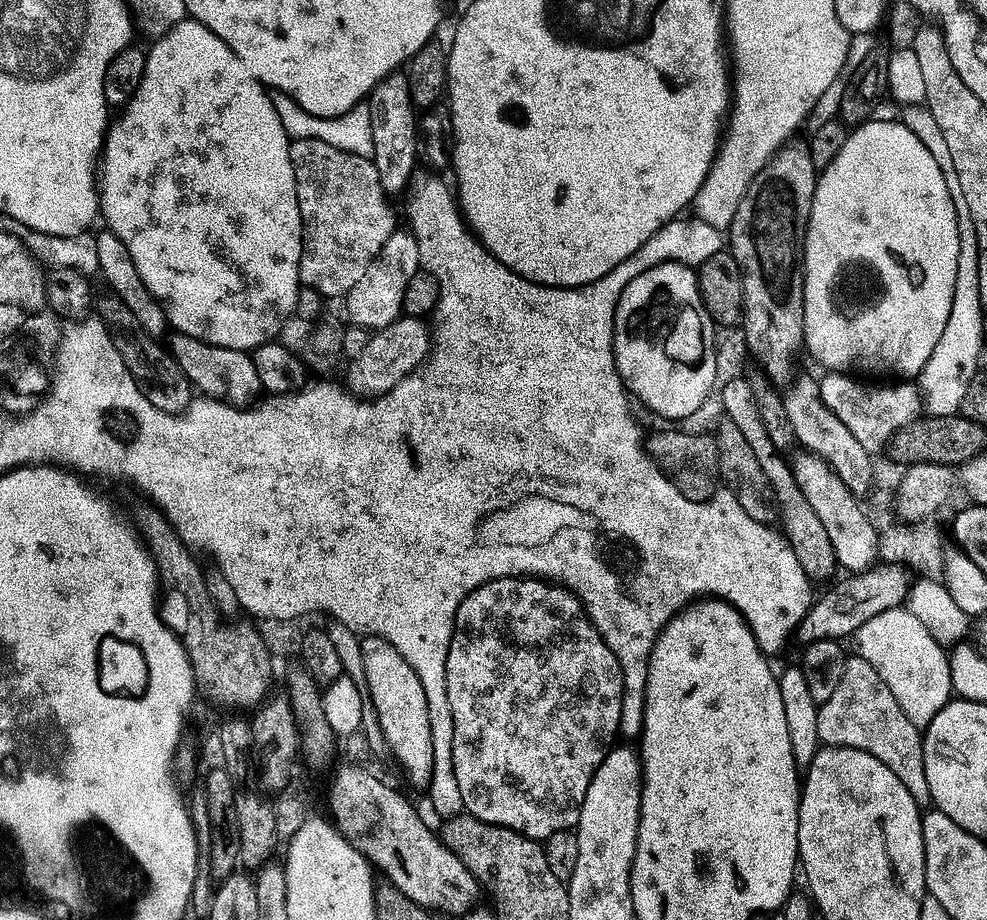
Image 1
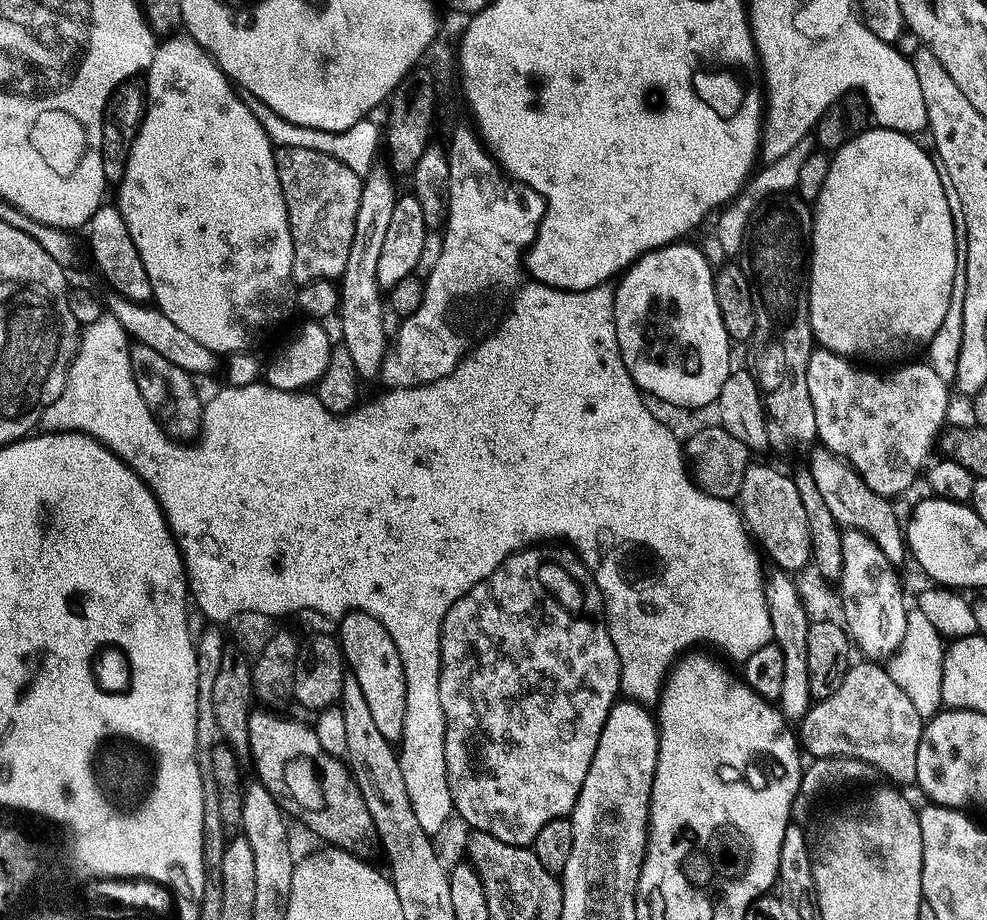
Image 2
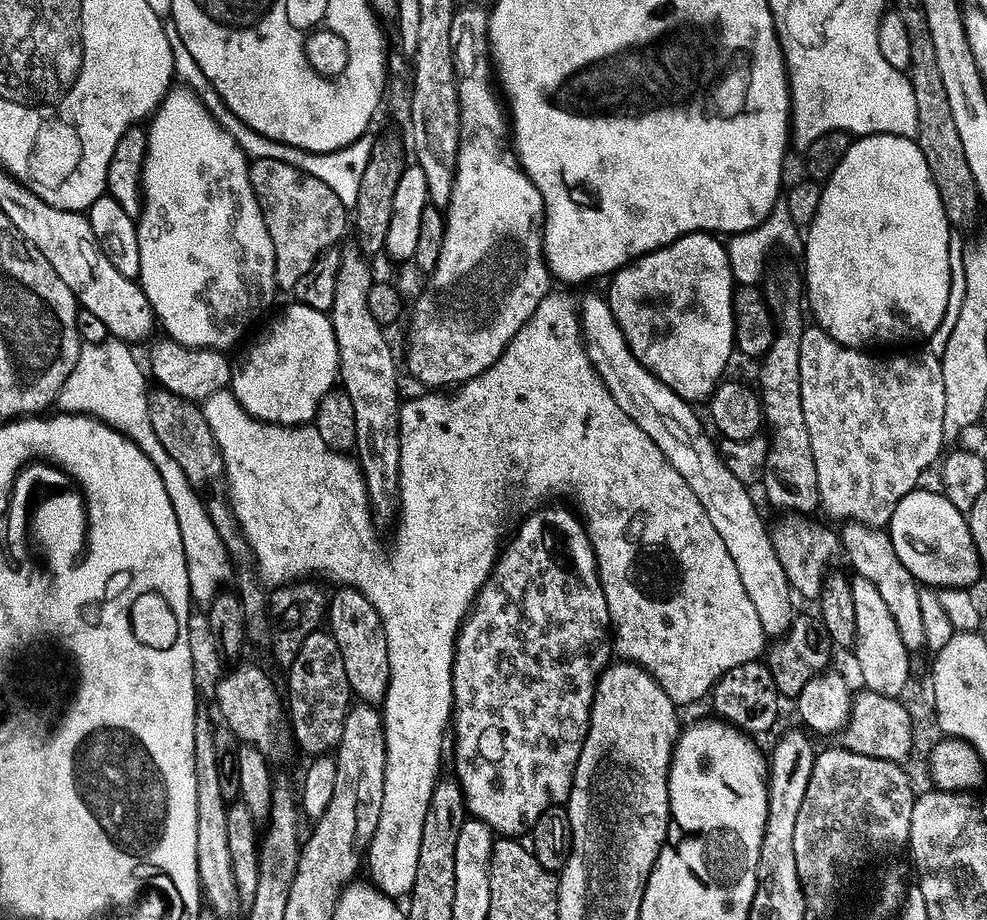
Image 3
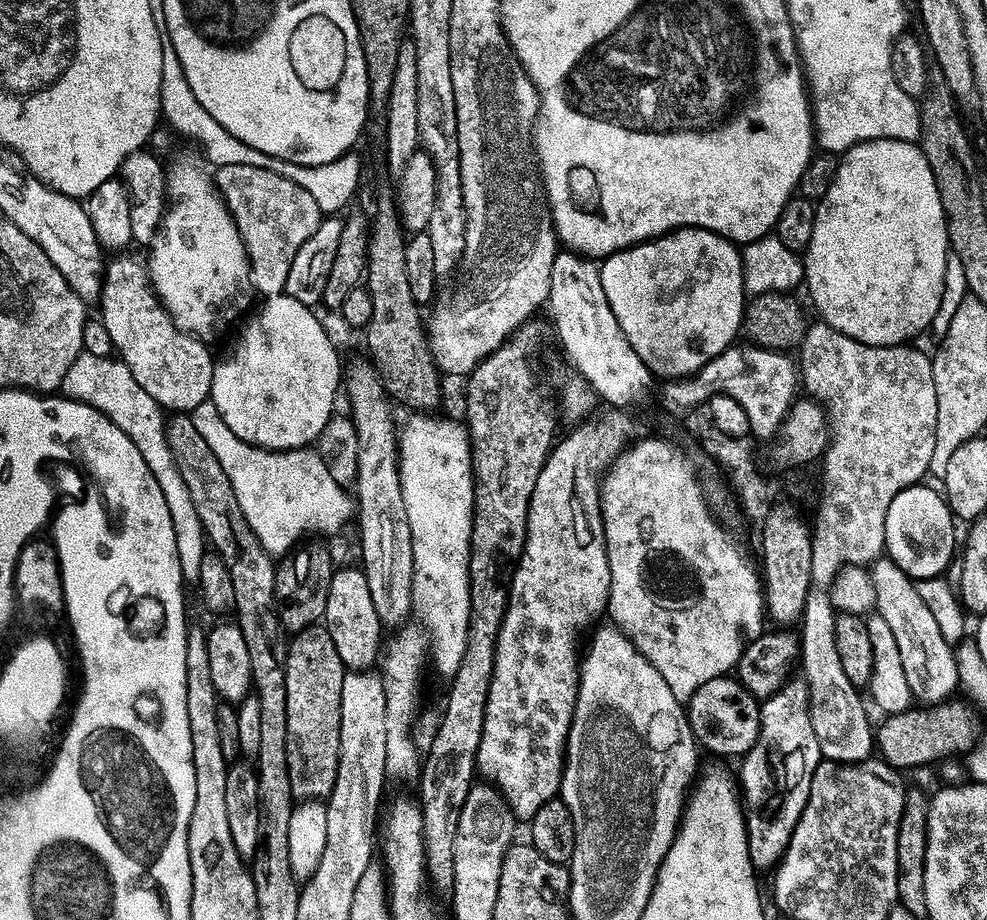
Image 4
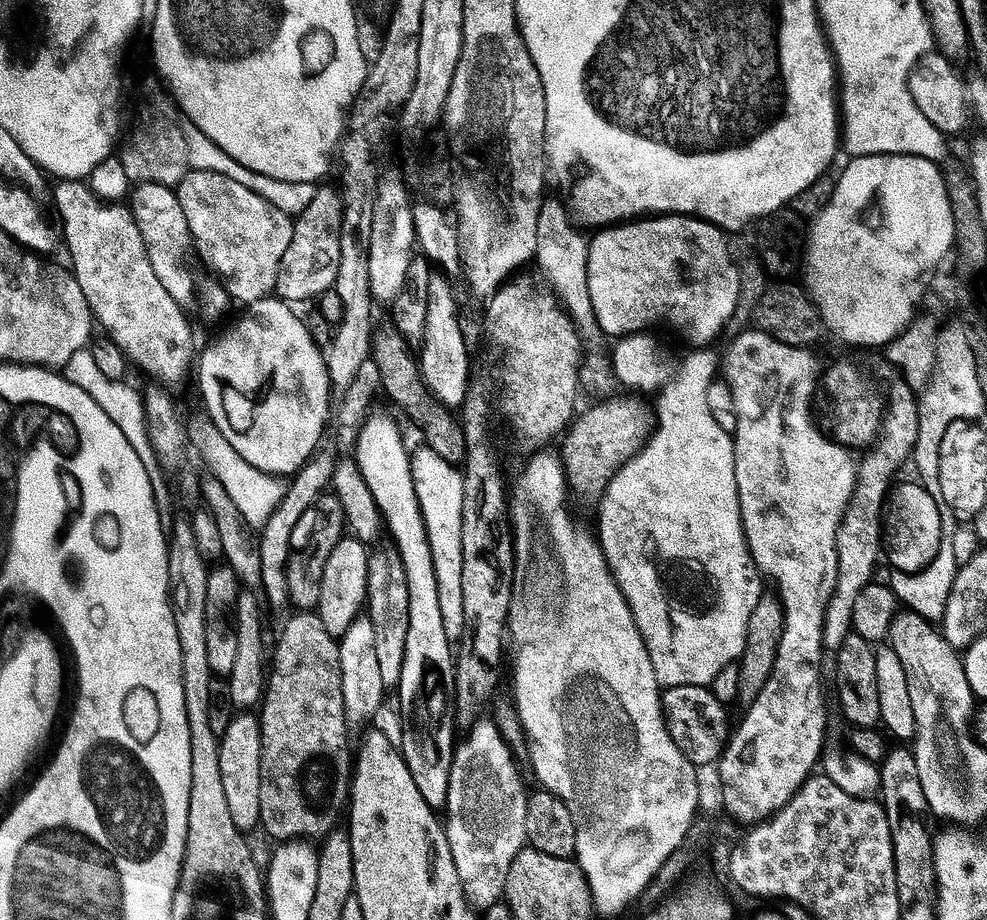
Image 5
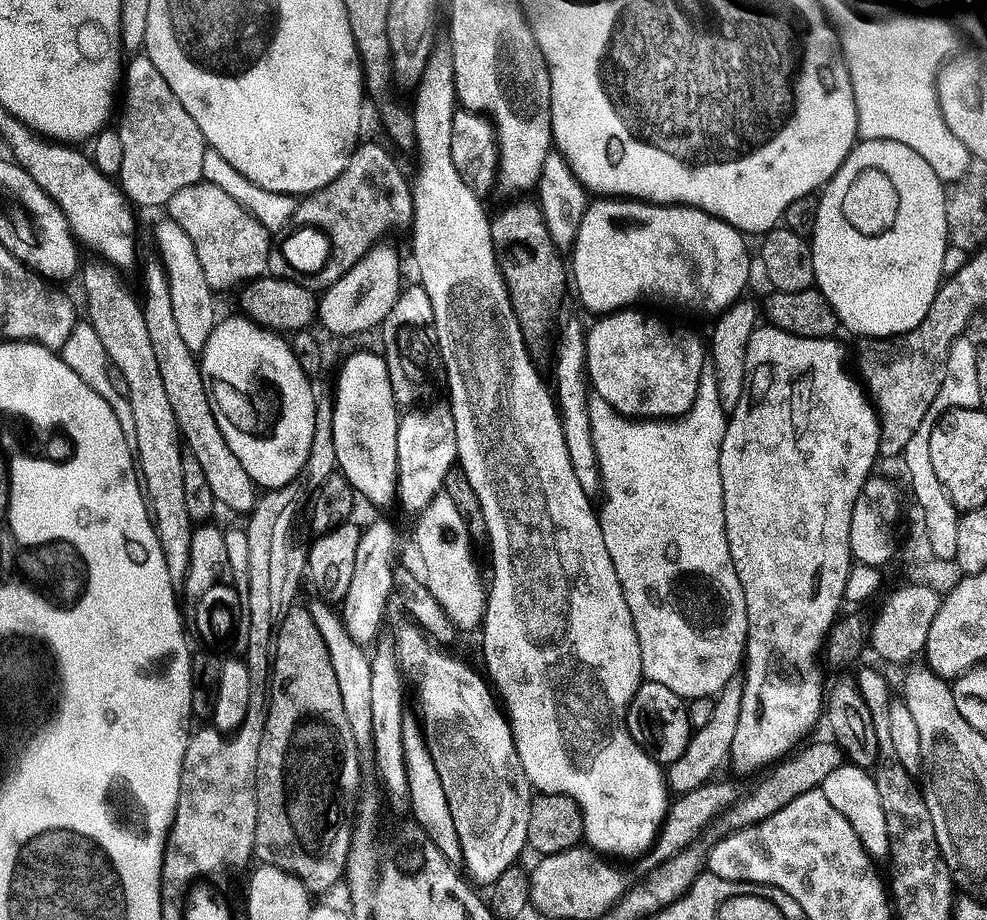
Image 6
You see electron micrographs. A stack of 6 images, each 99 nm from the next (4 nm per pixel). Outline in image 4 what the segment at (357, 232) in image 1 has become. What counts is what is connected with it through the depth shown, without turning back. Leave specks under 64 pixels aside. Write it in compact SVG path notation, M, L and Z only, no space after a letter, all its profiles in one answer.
M226 164L217 167L214 174L220 195L224 197L228 211L236 219L240 237L248 247L248 257L252 263L253 289L259 295L261 292L261 297L264 298L285 295L287 279L299 250L310 241L321 224L322 213L318 202L314 202L314 198L310 198L310 194L306 194L306 190L302 190L302 186L290 182L290 178L282 178L282 174L274 174L270 170L258 166Z

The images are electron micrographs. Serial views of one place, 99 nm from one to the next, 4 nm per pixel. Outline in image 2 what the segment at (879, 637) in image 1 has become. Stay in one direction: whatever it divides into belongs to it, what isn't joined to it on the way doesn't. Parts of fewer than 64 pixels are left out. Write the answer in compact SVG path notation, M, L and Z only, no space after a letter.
M919 608L909 611L907 626L905 640L898 653L889 661L888 669L894 682L905 691L910 702L917 707L918 714L925 720L929 720L943 709L942 670L946 644L928 616Z

